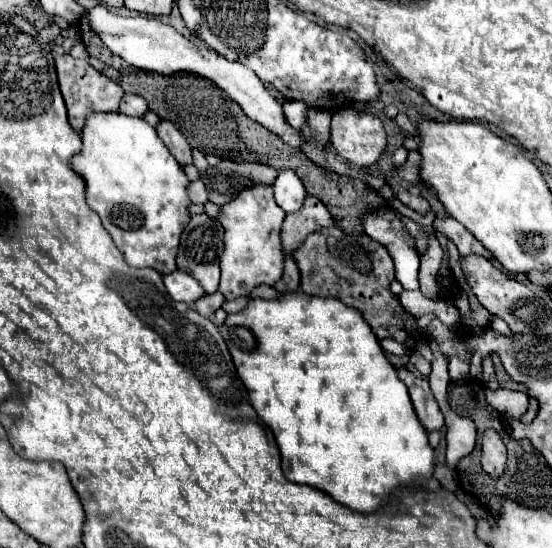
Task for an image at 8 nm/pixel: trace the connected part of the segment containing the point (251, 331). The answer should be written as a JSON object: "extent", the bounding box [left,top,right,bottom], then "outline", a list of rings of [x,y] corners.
{"extent":[220,292,436,514],"outline":[[[288,292],[276,300],[254,298],[242,312],[228,316],[220,332],[248,390],[250,404],[274,432],[288,480],[328,492],[340,504],[368,514],[398,508],[398,490],[416,488],[418,480],[434,476],[436,452],[428,444],[426,428],[414,414],[408,388],[354,308],[334,298],[298,292]]]}

